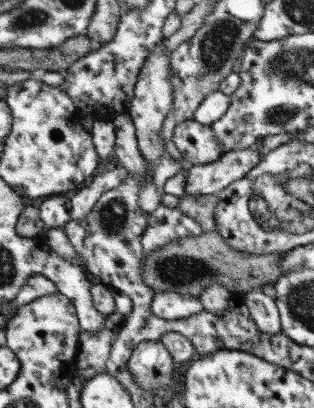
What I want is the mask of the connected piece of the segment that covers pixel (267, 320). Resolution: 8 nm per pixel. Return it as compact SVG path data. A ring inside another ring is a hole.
M260 289L246 292L238 298L246 305L249 317L259 332L282 333L274 299L263 294Z

